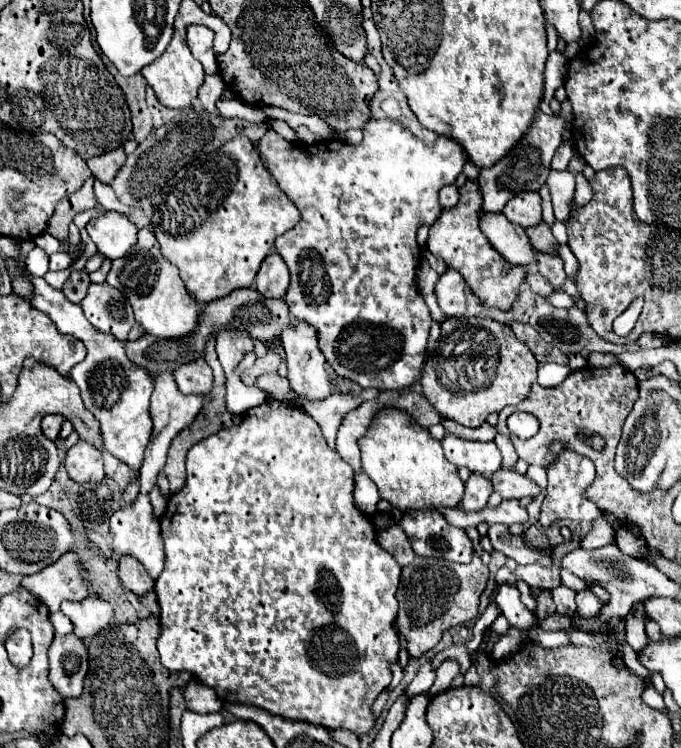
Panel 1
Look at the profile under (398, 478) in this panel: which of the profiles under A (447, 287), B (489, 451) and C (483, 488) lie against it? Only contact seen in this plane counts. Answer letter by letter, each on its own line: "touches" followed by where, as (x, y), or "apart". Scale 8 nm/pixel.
A: apart
B: touches (446, 457)
C: touches (462, 495)

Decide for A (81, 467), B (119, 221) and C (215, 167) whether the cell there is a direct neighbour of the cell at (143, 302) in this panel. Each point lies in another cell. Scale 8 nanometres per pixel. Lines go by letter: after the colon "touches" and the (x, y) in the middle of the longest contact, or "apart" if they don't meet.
A: apart
B: touches (129, 250)
C: touches (176, 266)

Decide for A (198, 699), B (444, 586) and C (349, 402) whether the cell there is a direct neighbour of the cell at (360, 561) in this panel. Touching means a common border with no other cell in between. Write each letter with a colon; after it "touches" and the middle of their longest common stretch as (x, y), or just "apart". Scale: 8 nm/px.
A: touches (210, 688)
B: touches (397, 601)
C: touches (318, 426)

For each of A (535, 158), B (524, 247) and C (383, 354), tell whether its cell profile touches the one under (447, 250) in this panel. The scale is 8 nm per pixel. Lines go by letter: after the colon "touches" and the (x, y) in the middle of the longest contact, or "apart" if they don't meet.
A: touches (481, 193)
B: touches (495, 248)
C: touches (437, 218)

